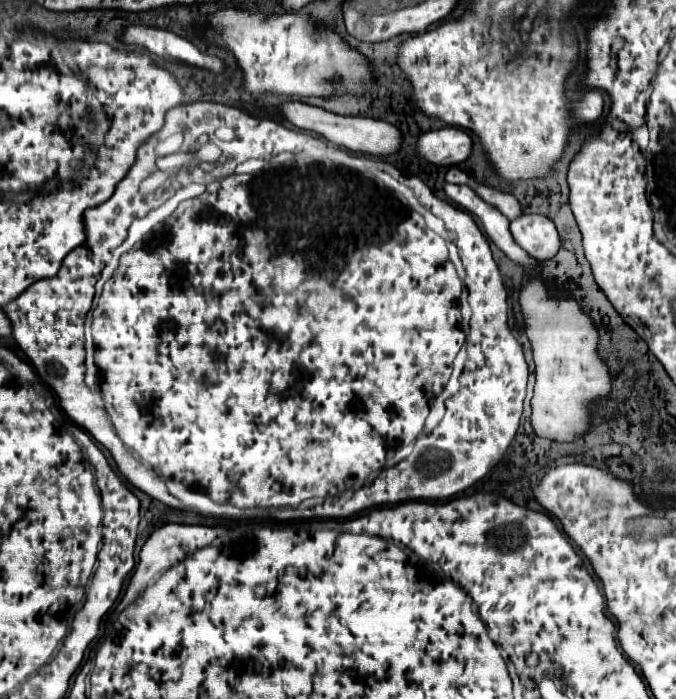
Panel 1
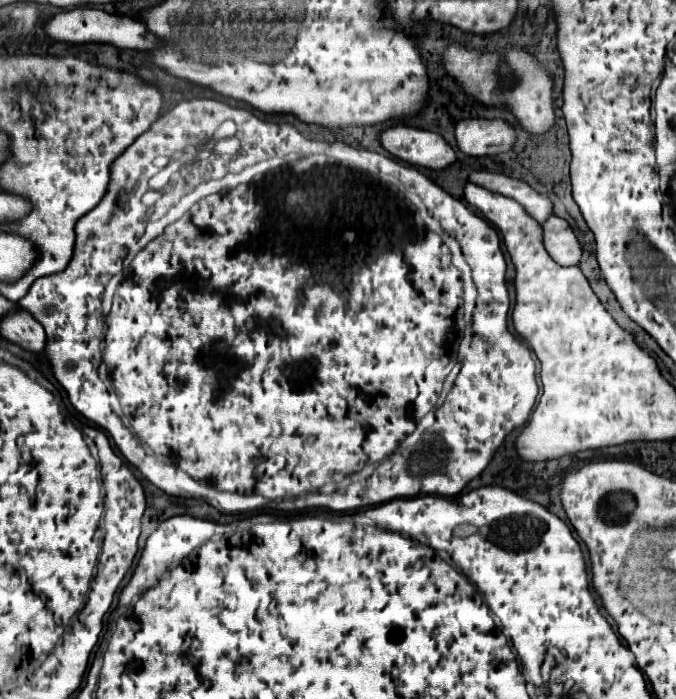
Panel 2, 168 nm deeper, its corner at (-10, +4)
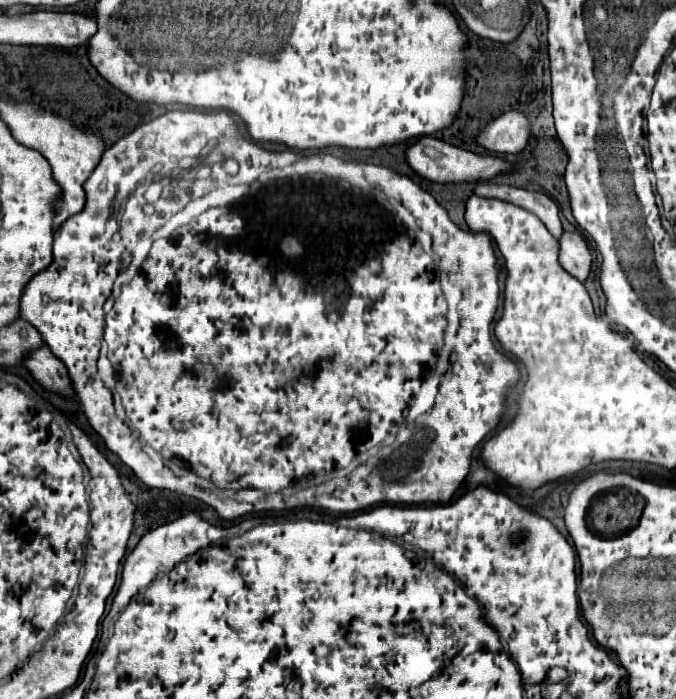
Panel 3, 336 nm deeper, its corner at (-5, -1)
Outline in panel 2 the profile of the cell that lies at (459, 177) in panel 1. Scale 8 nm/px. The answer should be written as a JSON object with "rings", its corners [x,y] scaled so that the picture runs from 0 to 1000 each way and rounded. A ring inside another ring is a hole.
{"rings":[[[695,246],[695,260],[716,266],[728,275],[737,275],[743,280],[760,283],[790,315],[805,318],[817,306],[817,292],[808,280],[796,278],[790,269],[784,269],[772,258],[760,258],[746,249],[728,249],[728,246]]]}

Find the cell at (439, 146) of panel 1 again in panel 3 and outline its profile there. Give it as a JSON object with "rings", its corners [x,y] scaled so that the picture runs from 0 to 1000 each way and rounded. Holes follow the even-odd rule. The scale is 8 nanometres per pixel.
{"rings":[[[753,159],[735,167],[726,179],[720,179],[712,190],[706,205],[712,210],[720,210],[723,216],[741,219],[741,222],[759,222],[768,219],[786,196],[783,187],[783,170],[771,159]]]}

